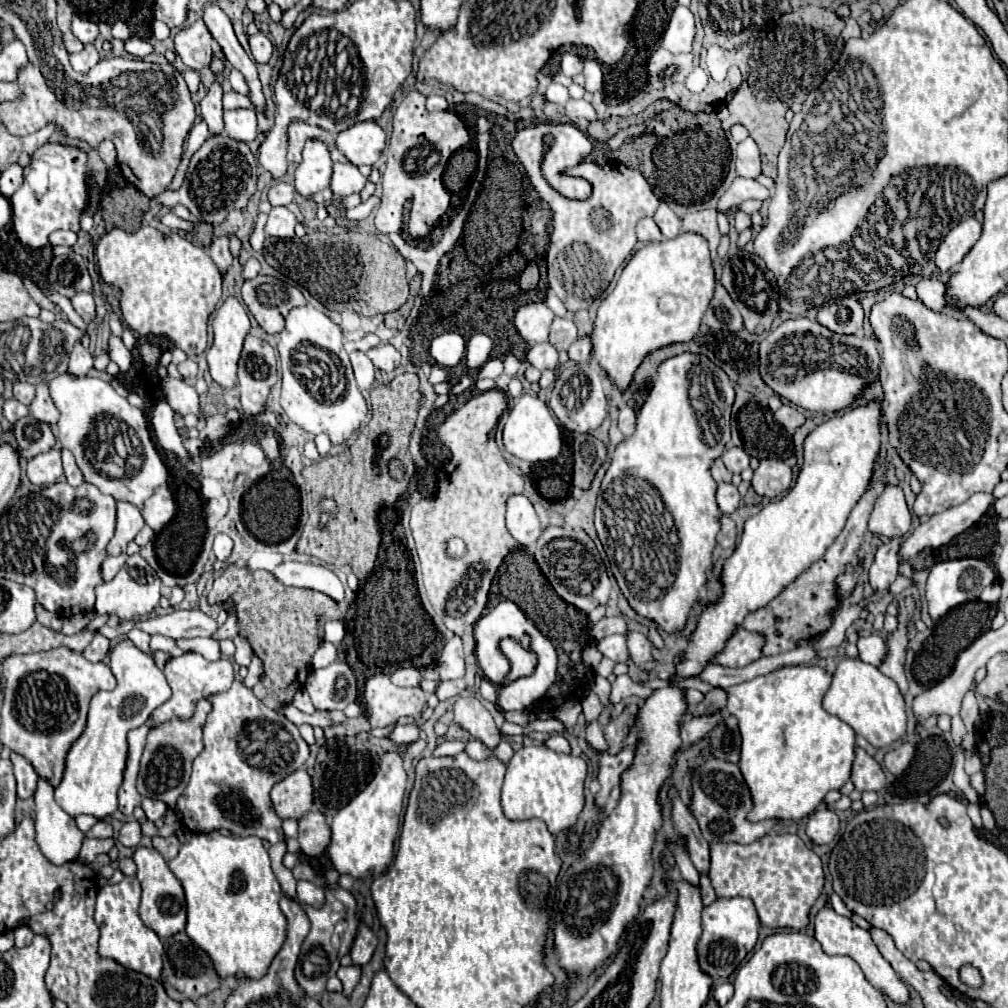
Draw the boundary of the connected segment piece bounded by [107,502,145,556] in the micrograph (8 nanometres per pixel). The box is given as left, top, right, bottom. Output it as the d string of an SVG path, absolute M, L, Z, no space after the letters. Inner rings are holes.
M117 502L117 530L113 540L107 546L107 552L117 556L125 552L127 544L137 536L137 532L143 528L143 516L137 506L129 502Z

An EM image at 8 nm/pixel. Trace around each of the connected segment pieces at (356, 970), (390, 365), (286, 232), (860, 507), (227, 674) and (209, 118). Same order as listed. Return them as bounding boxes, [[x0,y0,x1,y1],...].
[[337,964,361,996],[367,344,399,372],[265,208,297,238],[741,474,887,656],[149,652,233,728],[201,82,223,136]]

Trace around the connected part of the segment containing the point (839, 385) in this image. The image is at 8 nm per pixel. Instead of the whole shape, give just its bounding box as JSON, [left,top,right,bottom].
[759,316,881,412]

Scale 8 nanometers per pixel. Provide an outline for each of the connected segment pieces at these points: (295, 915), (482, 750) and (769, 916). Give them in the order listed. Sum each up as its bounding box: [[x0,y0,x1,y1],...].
[[281,894,309,944],[465,740,493,760],[709,834,825,930]]

